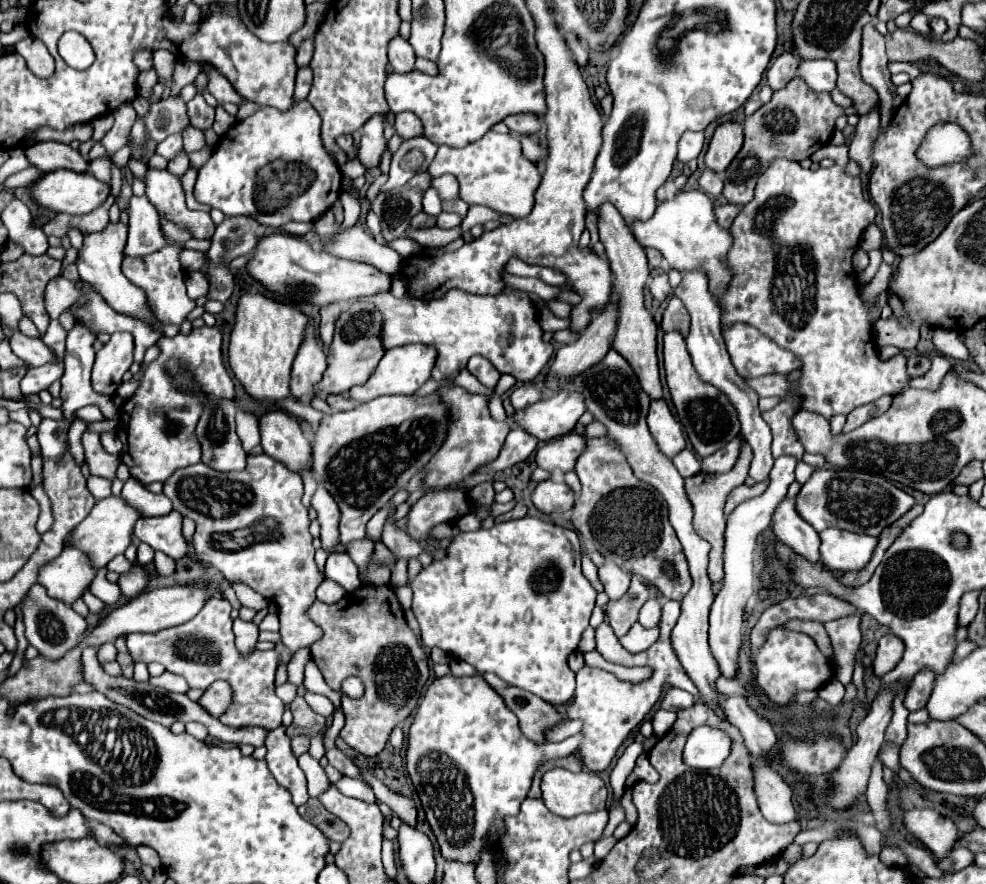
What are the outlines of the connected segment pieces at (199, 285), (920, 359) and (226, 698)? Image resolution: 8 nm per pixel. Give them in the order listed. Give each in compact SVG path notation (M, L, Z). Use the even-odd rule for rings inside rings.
M204 272L188 274L186 286L188 286L188 296L190 296L190 300L198 300L198 298L202 298L202 296L208 294L208 280L206 280Z
M914 354L908 356L908 376L912 378L920 378L930 370L930 356L924 354Z
M222 680L212 688L208 688L198 700L198 704L212 716L224 714L230 702L232 702L232 690L228 688L228 682L222 682Z

